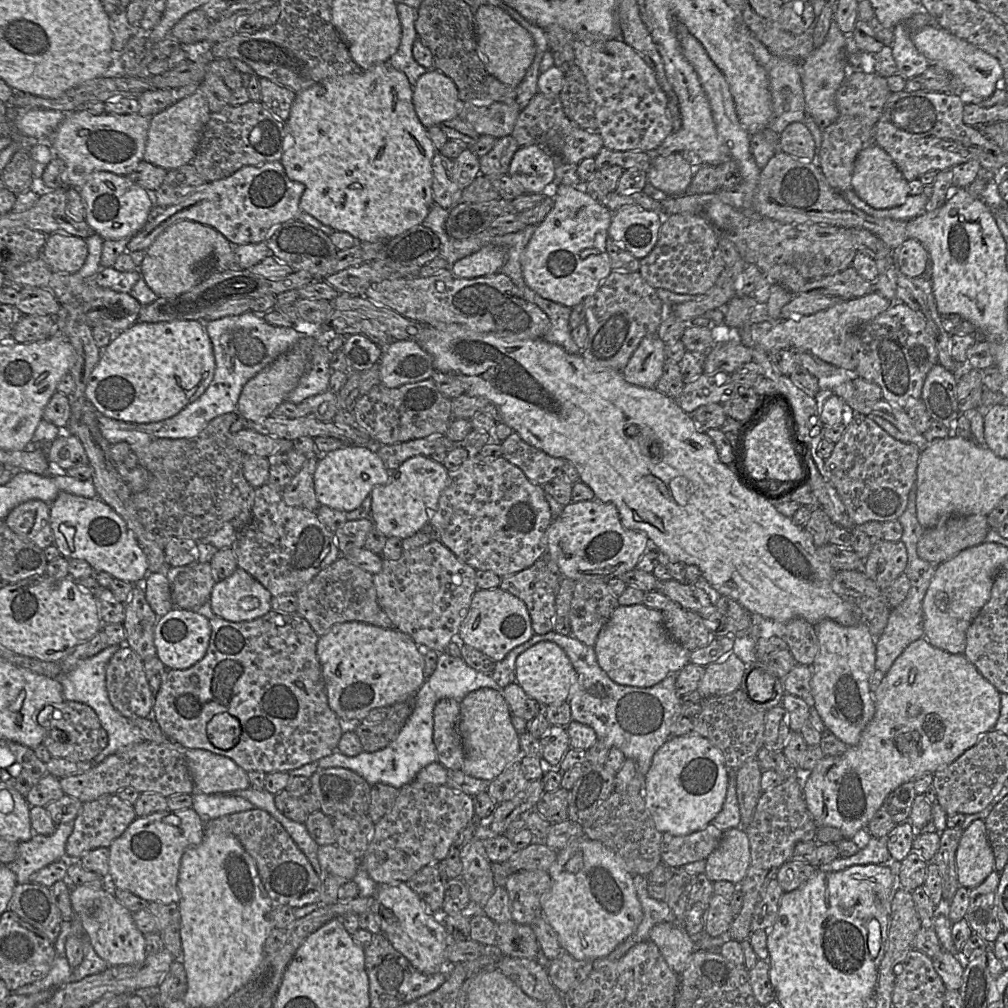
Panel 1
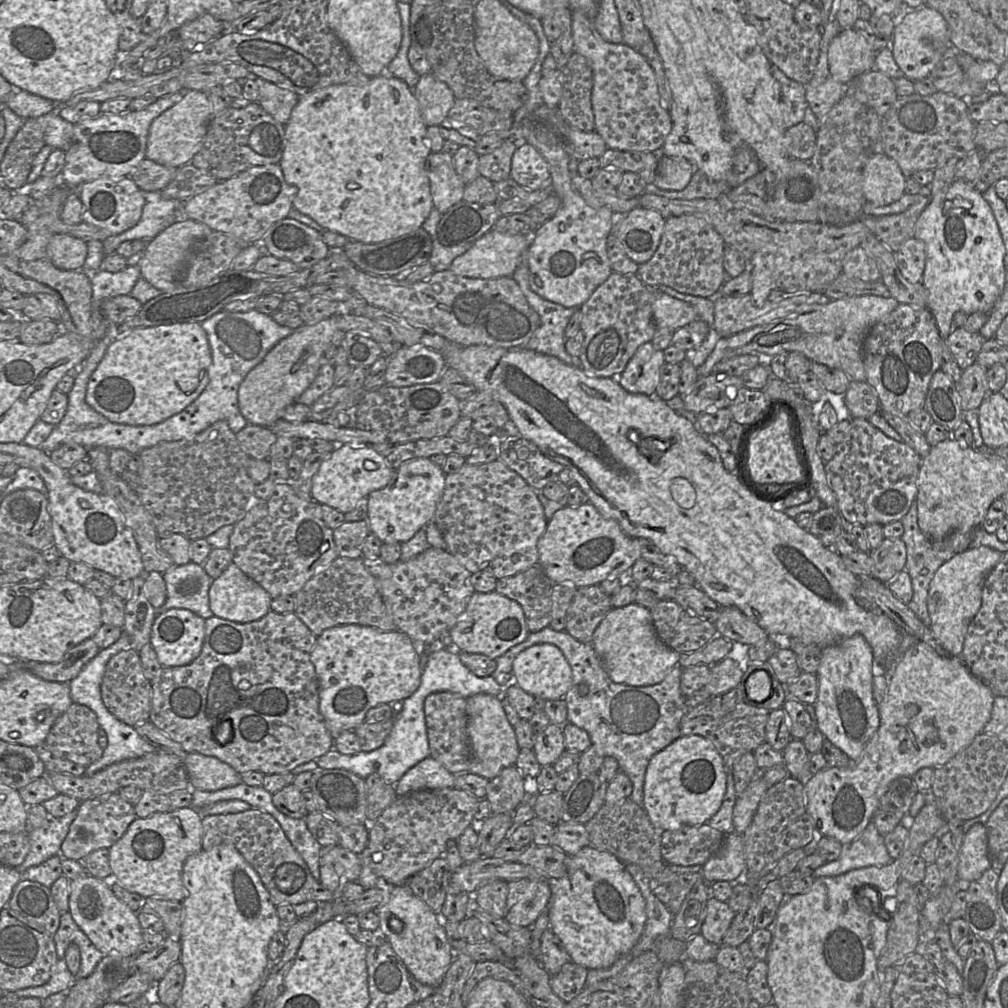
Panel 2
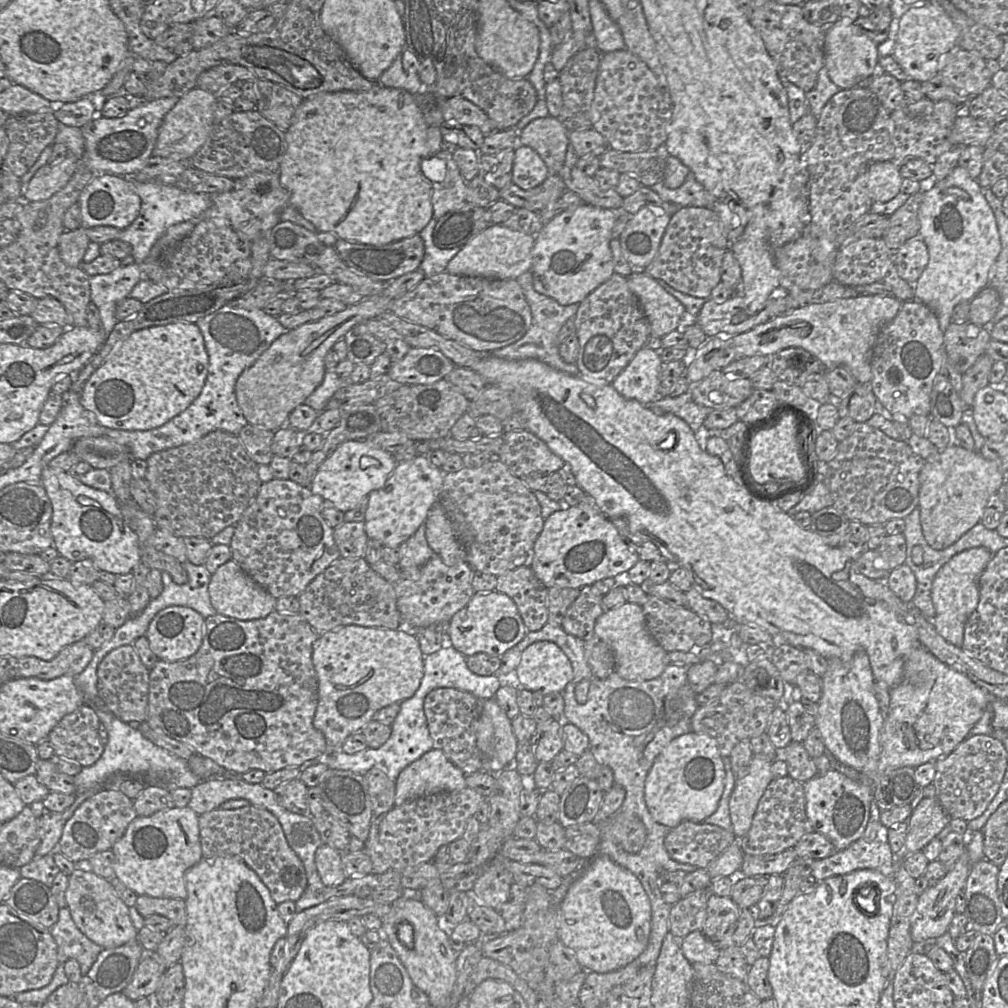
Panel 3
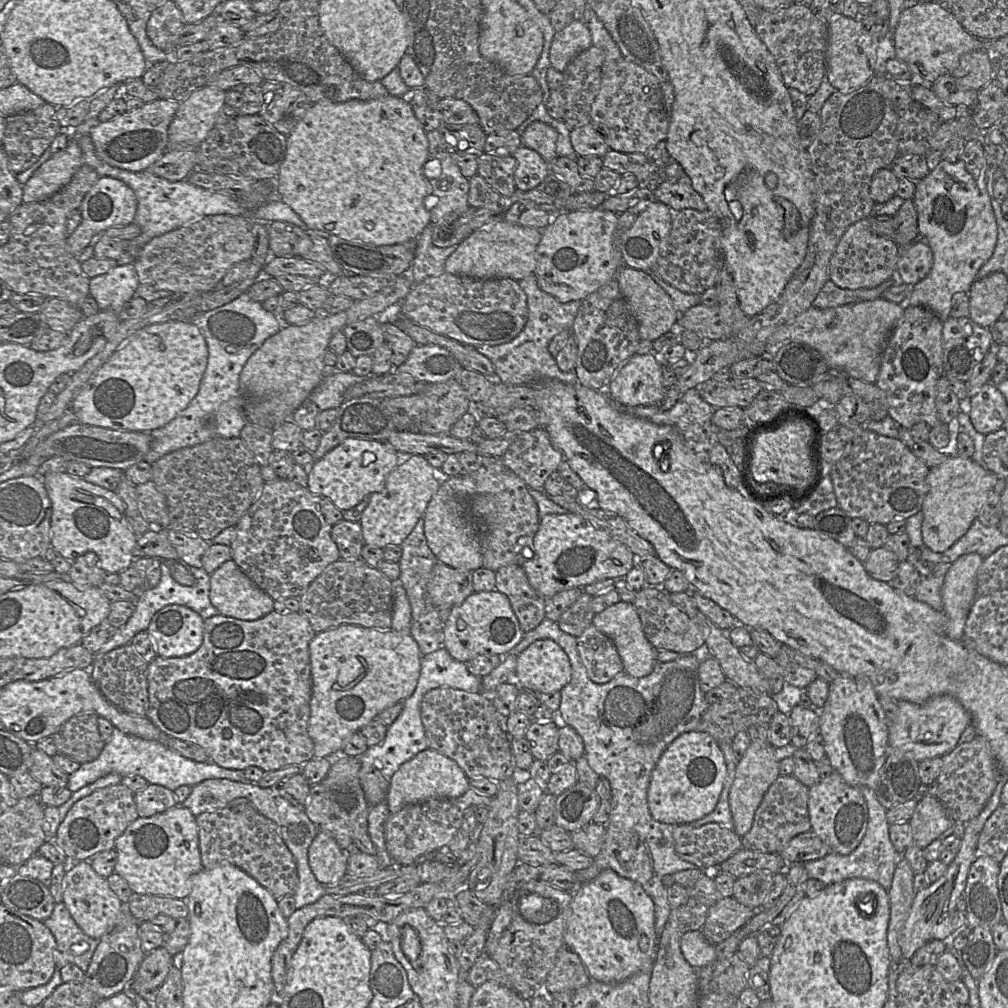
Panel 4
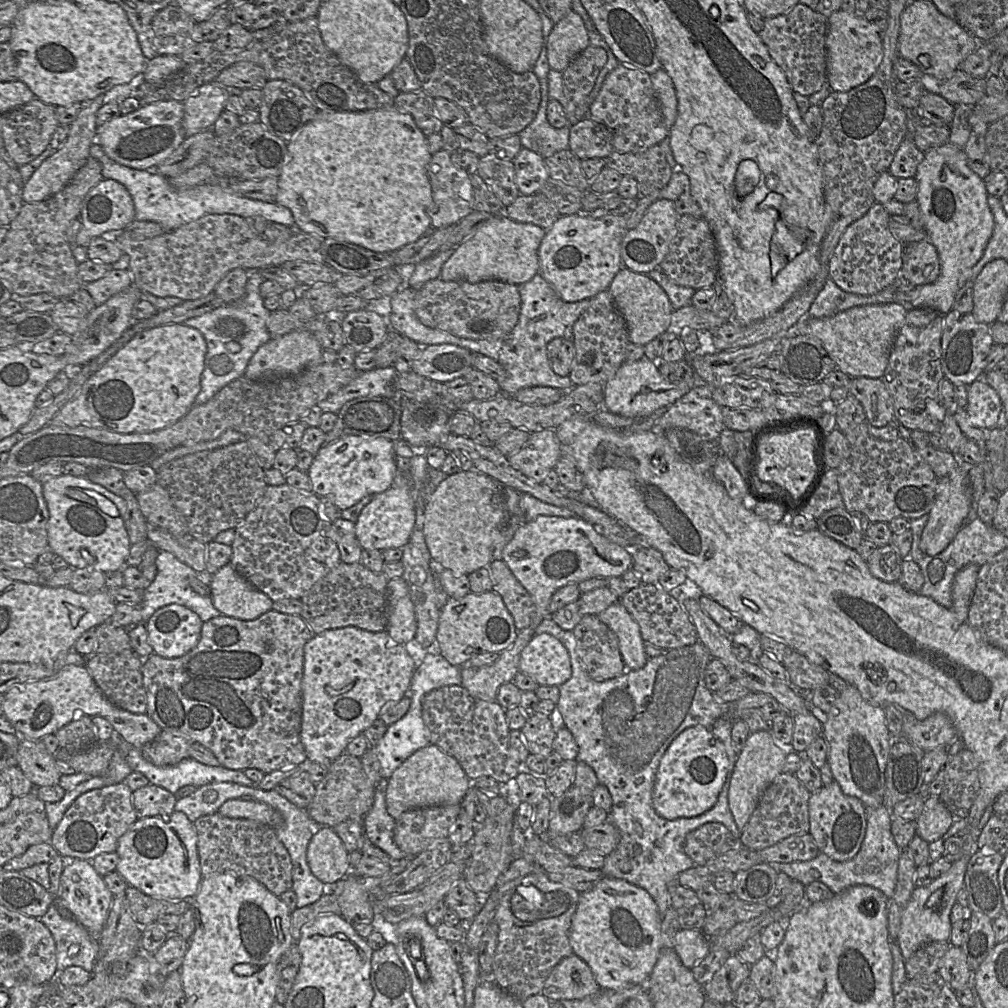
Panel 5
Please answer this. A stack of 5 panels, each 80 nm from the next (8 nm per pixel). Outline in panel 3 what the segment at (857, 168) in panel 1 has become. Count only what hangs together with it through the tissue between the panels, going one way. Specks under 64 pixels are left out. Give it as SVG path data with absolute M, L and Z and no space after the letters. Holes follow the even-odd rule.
M894 161L873 163L868 170L867 189L874 202L885 203L900 193L902 176Z

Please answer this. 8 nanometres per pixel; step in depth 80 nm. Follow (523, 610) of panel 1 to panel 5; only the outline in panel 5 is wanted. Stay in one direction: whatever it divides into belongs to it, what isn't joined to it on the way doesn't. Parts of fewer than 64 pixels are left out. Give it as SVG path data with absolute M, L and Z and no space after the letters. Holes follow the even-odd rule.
M494 591L483 593L469 592L462 598L449 598L440 610L436 641L439 653L452 665L462 666L472 657L485 652L501 653L516 639L517 629L511 613L505 606L502 597Z

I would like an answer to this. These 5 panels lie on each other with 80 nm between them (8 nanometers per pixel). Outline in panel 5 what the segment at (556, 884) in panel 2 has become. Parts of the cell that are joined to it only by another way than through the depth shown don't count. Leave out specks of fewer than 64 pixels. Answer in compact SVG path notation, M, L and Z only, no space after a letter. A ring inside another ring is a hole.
M606 876L591 890L580 893L572 916L569 942L574 954L589 966L601 989L624 990L647 983L662 946L661 923L657 904L646 890L623 879Z

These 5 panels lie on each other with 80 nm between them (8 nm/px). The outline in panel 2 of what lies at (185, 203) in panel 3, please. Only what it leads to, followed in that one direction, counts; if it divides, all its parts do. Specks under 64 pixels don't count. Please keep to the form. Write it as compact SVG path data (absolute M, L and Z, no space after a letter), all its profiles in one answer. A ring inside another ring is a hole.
M144 191L145 204L139 222L132 228L107 237L103 243L104 254L115 254L118 246L127 240L142 239L151 241L161 231L170 225L184 221L183 202L177 199L165 199L160 191Z

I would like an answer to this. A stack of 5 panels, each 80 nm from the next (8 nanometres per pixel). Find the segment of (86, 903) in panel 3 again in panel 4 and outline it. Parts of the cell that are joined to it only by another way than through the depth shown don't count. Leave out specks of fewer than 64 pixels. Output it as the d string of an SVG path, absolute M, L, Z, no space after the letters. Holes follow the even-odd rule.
M79 861L66 872L63 903L81 930L97 940L111 932L122 918L122 902L110 889L107 880L94 871L89 861Z

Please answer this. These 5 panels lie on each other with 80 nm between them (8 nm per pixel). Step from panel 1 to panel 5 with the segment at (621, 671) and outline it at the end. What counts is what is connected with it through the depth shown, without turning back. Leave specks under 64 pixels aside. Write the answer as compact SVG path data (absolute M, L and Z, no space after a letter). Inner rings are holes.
M618 601L600 612L598 618L617 636L619 650L625 665L631 670L645 666L648 657L638 623Z

